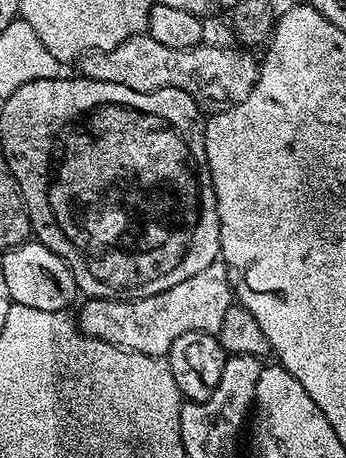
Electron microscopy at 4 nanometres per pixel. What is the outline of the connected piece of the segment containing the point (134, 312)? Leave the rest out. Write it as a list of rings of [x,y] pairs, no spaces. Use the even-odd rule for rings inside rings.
[[[217,258],[206,266],[206,270],[198,270],[194,278],[186,278],[186,282],[178,282],[178,286],[170,286],[170,290],[162,290],[153,296],[137,300],[85,299],[78,323],[88,335],[117,344],[119,348],[128,348],[147,356],[167,357],[170,346],[174,346],[176,339],[186,332],[219,333],[222,318],[226,318],[226,310],[230,310],[233,302],[228,267],[223,259]]]

